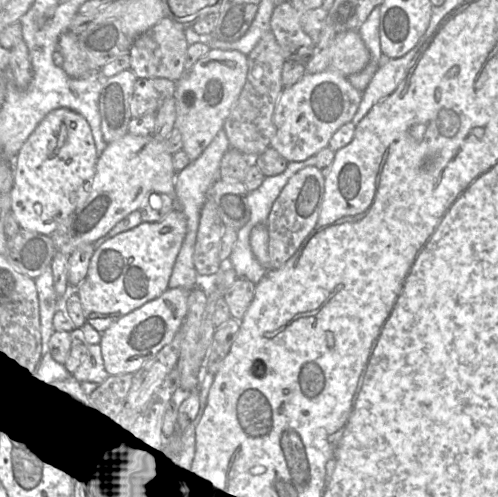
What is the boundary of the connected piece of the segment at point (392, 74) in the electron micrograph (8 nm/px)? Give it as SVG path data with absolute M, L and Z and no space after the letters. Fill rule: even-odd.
M412 50L402 58L385 59L382 62L362 93L361 102L352 123L357 125L374 105L395 92L405 77L414 53L415 51Z

